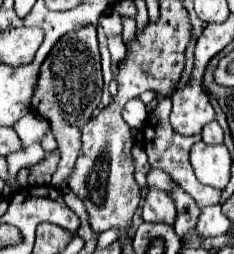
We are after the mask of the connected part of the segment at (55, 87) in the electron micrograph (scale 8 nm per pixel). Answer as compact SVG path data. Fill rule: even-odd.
M83 26L81 30L67 32L45 58L31 100L31 110L37 110L39 116L49 120L58 143L60 161L50 182L54 187L59 187L75 166L75 160L81 152L81 128L91 120L93 110L99 106L101 88L103 76L95 26Z

